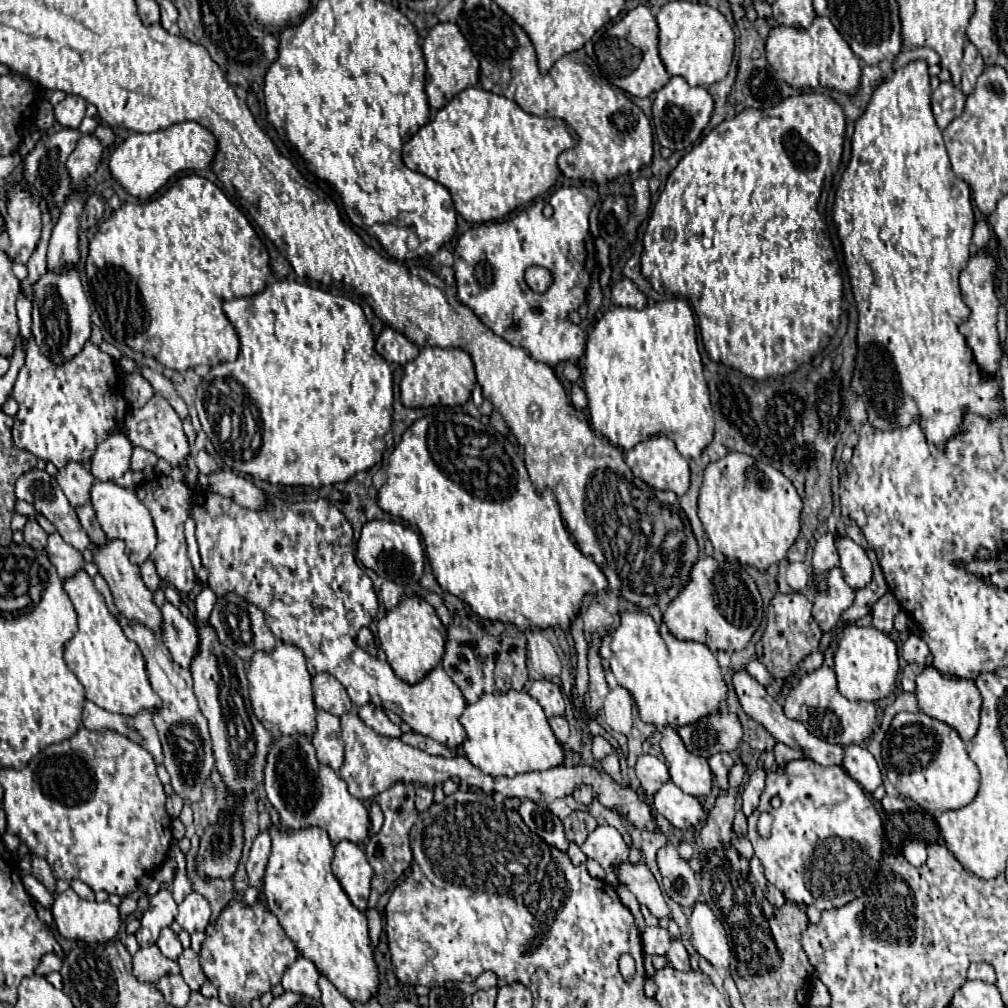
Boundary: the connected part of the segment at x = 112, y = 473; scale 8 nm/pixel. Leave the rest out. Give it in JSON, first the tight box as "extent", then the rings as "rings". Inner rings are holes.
{"extent":[91,431,133,481],"rings":[[[113,431],[101,441],[91,457],[91,473],[99,481],[117,481],[127,469],[133,447],[121,431]]]}

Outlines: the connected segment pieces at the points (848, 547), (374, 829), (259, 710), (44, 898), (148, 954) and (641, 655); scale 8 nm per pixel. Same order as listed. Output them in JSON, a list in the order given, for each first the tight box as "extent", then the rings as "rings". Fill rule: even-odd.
[{"extent":[837,537,871,589],"rings":[[[843,537],[837,545],[837,551],[841,557],[841,571],[849,587],[861,589],[863,585],[871,583],[871,561],[863,547]]]},{"extent":[369,803,383,833],"rings":[[[376,803],[371,804],[369,817],[371,820],[371,833],[379,833],[381,827],[383,827],[383,813],[381,813],[381,809]]]},{"extent":[247,643,317,737],"rings":[[[279,643],[271,653],[257,651],[249,661],[247,679],[253,713],[273,737],[281,737],[283,733],[313,735],[317,709],[313,705],[311,675],[305,667],[305,655],[297,645]]]},{"extent":[23,875,53,909],"rings":[[[25,875],[23,877],[23,885],[25,885],[25,889],[29,891],[29,895],[39,903],[39,905],[43,905],[45,909],[51,909],[53,907],[53,893],[49,893],[39,881],[35,881],[35,877],[31,877],[31,875]]]},{"extent":[133,945,179,983],"rings":[[[157,945],[141,947],[133,955],[133,975],[139,981],[157,983],[163,975],[177,975],[177,973],[179,973],[179,963],[167,959]]]},{"extent":[599,611,727,727],"rings":[[[623,611],[619,617],[619,627],[601,639],[599,655],[607,669],[617,677],[617,683],[635,699],[641,721],[655,727],[681,727],[695,723],[707,713],[719,711],[719,703],[727,695],[727,687],[719,671],[717,657],[703,643],[681,641],[669,635],[669,649],[659,633],[659,625],[649,613]]]}]

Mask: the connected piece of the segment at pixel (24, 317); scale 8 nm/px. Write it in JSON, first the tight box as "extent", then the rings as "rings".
{"extent":[17,293,31,347],"rings":[[[21,293],[17,301],[17,315],[19,315],[19,327],[21,327],[21,341],[25,347],[27,339],[31,337],[31,301],[25,299]]]}

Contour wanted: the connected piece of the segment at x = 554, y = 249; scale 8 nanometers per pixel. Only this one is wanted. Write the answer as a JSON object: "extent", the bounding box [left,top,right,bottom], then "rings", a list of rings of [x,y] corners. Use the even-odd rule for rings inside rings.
{"extent":[453,185,599,367],"rings":[[[591,185],[555,189],[551,193],[551,205],[555,207],[551,219],[543,217],[543,199],[537,199],[513,219],[473,225],[459,237],[455,247],[453,269],[459,301],[495,335],[511,345],[519,343],[533,359],[551,367],[583,355],[585,333],[567,321],[567,313],[585,303],[591,277],[585,263],[587,257],[595,257],[595,245],[589,235],[589,211],[597,199],[599,193]],[[531,265],[553,271],[555,281],[549,291],[533,293],[527,287],[523,275]],[[533,307],[539,307],[541,311],[533,313]]]}

